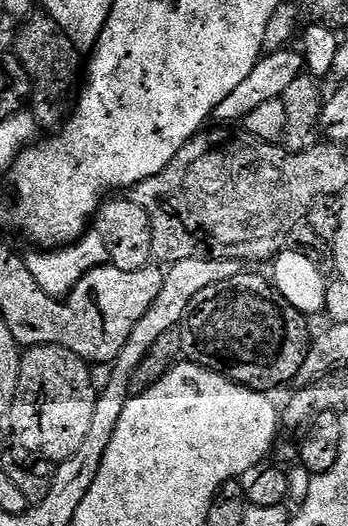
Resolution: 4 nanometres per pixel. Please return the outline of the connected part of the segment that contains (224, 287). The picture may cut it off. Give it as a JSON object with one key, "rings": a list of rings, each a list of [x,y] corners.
{"rings":[[[244,274],[237,278],[229,278],[229,282],[217,282],[217,286],[209,286],[197,294],[191,303],[191,311],[181,325],[183,334],[183,356],[190,363],[210,372],[232,380],[234,384],[244,384],[254,392],[274,393],[274,388],[282,384],[291,384],[301,370],[305,358],[311,349],[313,331],[307,325],[308,317],[296,310],[278,290],[274,283],[263,276]]]}

